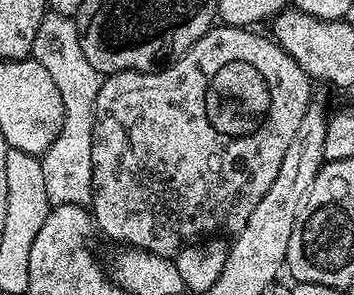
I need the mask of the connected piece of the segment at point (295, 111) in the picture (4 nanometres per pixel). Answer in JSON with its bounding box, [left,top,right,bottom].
[91,23,313,258]

